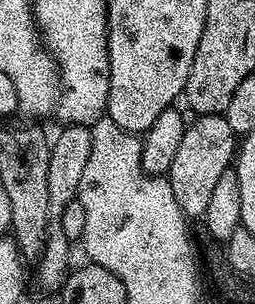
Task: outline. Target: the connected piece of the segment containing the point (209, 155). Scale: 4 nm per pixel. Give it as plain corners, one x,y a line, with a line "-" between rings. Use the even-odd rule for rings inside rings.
225,114
199,115
193,121
195,123
187,126
180,141
180,149
176,149
176,161
170,166
168,178
176,205
180,205
183,215
198,221
203,218
211,194
220,181
220,173
231,170
235,162
236,136

